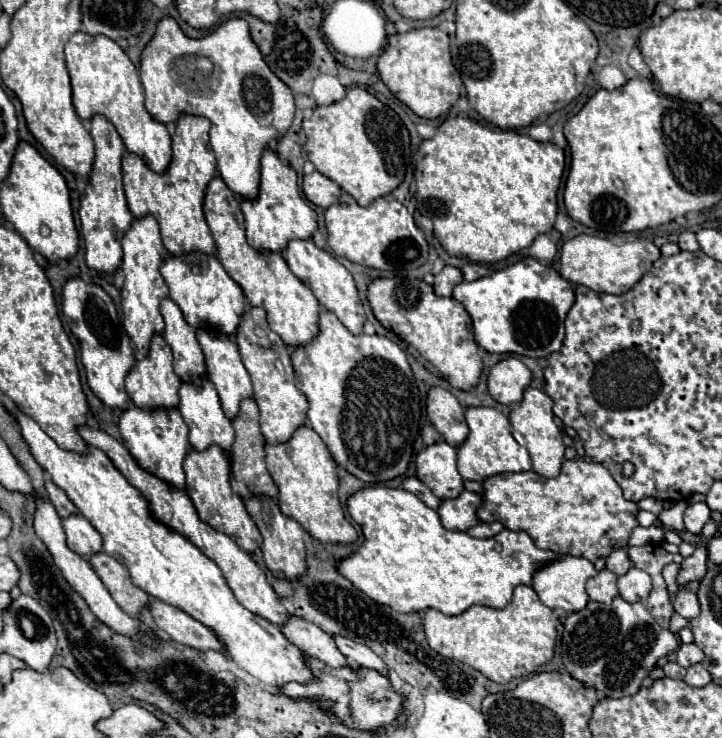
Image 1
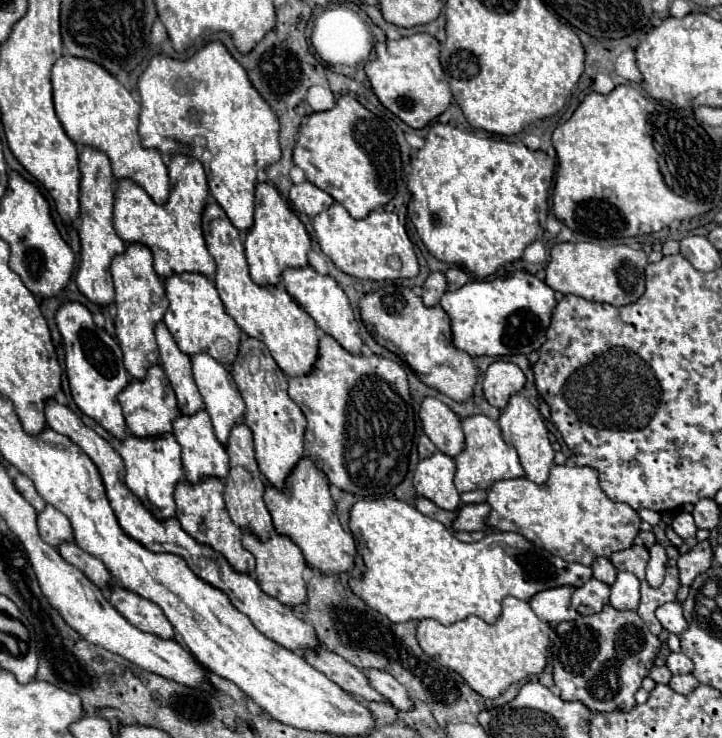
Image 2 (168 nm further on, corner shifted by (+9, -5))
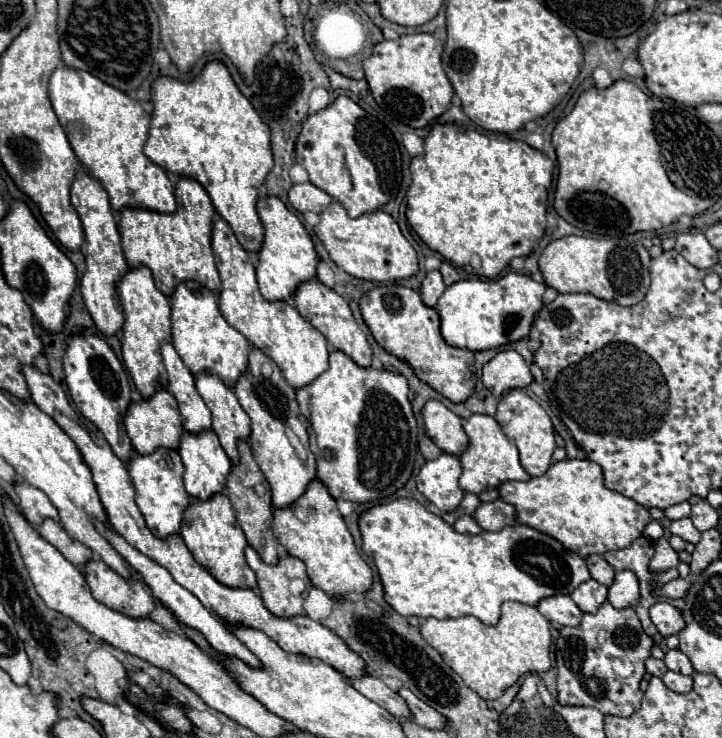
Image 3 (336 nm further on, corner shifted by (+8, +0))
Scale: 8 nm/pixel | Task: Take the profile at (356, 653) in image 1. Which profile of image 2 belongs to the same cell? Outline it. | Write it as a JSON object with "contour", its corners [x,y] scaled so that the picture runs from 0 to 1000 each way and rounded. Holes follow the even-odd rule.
{"contour":[[[506,908],[508,921],[514,924],[514,930],[530,940],[547,959],[553,962],[566,962],[569,959],[569,949],[564,943],[564,935],[536,911],[528,908]]]}

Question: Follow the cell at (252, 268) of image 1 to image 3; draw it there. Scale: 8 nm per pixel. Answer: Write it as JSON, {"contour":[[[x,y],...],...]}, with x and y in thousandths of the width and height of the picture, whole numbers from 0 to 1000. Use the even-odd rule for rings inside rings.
{"contour":[[[305,294],[296,299],[294,310],[294,337],[299,348],[299,364],[307,381],[307,394],[302,405],[307,430],[352,470],[357,470],[366,481],[377,484],[407,527],[429,522],[440,508],[454,500],[454,465],[449,454],[440,451],[424,432],[418,432],[402,411],[374,411],[360,400],[343,340],[327,327],[319,305]]]}

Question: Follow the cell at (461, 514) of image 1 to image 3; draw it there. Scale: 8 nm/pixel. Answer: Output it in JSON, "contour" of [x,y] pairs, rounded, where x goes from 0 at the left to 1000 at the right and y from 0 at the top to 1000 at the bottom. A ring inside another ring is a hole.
{"contour":[[[687,676],[681,682],[668,682],[654,701],[673,720],[693,720],[695,714],[715,709],[715,690],[706,682]]]}

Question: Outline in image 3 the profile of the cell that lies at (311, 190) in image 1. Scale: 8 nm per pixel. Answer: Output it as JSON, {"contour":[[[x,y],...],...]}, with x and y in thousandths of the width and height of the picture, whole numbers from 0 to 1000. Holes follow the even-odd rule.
{"contour":[[[416,248],[404,251],[404,256],[399,259],[399,272],[413,289],[446,289],[460,275],[460,267],[432,248]]]}

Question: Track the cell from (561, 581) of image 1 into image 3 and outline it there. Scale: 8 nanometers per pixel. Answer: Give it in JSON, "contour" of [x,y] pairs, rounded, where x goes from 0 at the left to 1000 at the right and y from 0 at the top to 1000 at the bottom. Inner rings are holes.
{"contour":[[[789,806],[756,809],[742,822],[765,847],[773,847],[773,850],[784,850],[784,847],[798,850],[803,847],[803,839],[809,833]]]}

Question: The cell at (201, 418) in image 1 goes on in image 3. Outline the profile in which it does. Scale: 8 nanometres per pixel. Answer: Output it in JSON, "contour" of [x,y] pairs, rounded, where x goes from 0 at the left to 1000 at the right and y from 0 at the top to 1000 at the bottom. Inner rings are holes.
{"contour":[[[285,581],[285,584],[277,584],[277,587],[260,587],[258,584],[252,589],[247,614],[249,614],[252,627],[258,633],[258,638],[255,638],[255,660],[258,660],[263,673],[285,679],[294,671],[310,665],[316,641],[321,636],[321,627],[319,627],[313,611],[307,608],[307,603],[302,600],[302,592],[299,592],[299,587],[294,581]]]}

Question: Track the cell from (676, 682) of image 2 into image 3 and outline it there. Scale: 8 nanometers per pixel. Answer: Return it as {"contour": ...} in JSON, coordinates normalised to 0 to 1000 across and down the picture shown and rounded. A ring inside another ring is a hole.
{"contour":[[[922,909],[917,923],[934,939],[953,939],[958,934],[958,917],[950,917],[950,915],[942,915],[934,909]]]}

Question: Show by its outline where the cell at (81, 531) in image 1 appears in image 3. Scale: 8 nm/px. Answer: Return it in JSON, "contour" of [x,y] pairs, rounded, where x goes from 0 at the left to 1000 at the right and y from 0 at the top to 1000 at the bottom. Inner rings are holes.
{"contour":[[[22,652],[19,654],[19,668],[25,673],[28,692],[39,703],[42,711],[53,714],[64,701],[80,706],[78,687],[69,682],[69,676],[55,663],[50,663],[50,660],[44,660],[33,652]]]}

